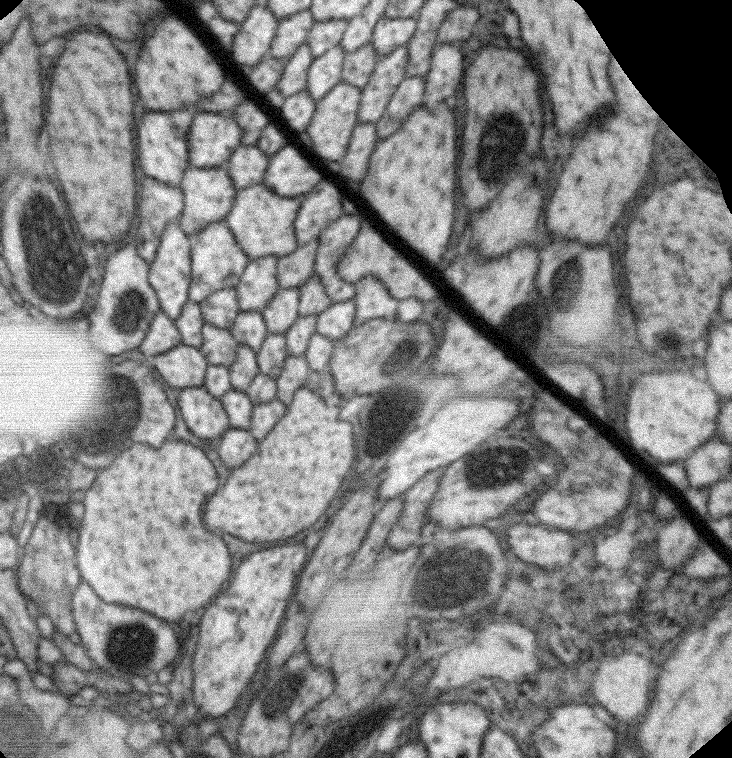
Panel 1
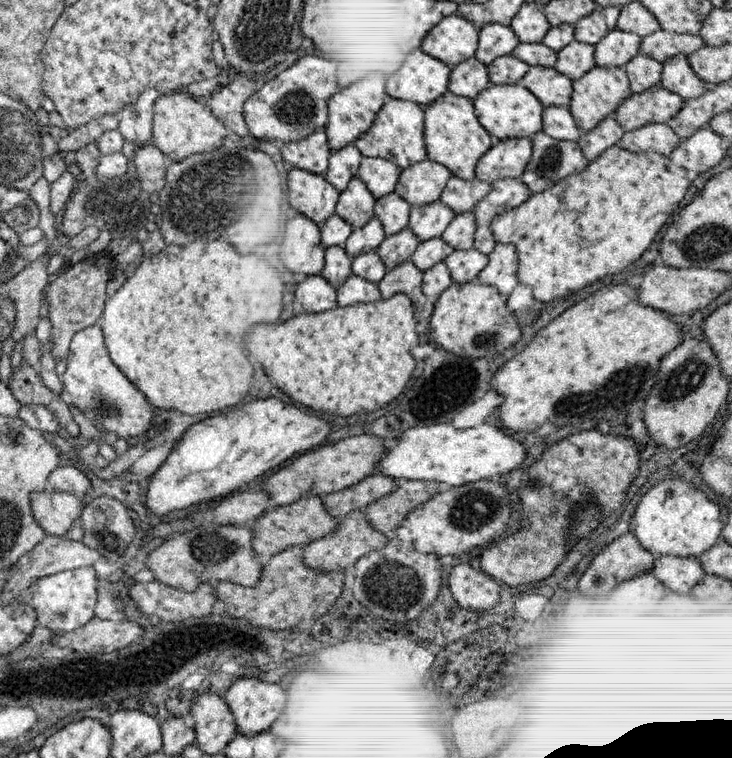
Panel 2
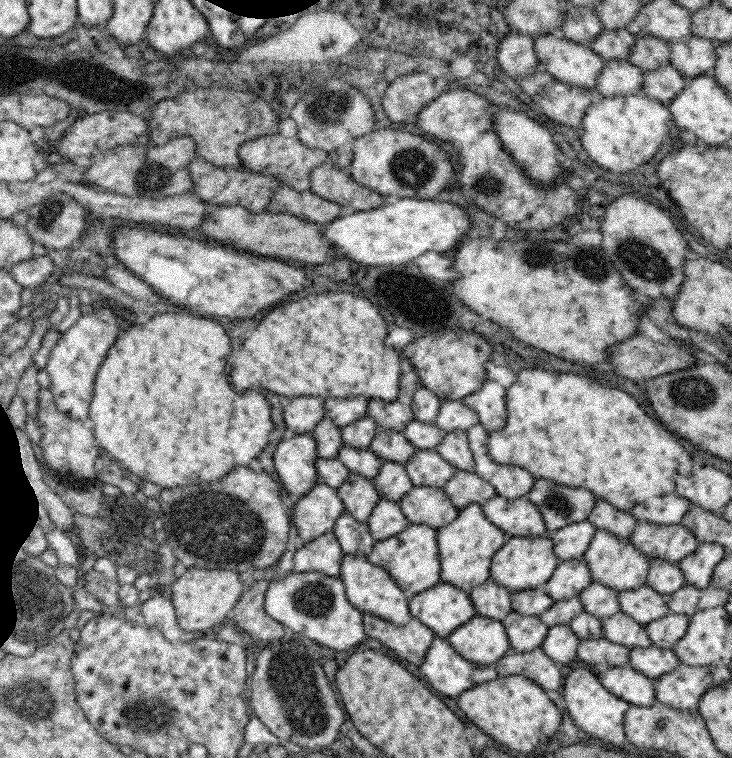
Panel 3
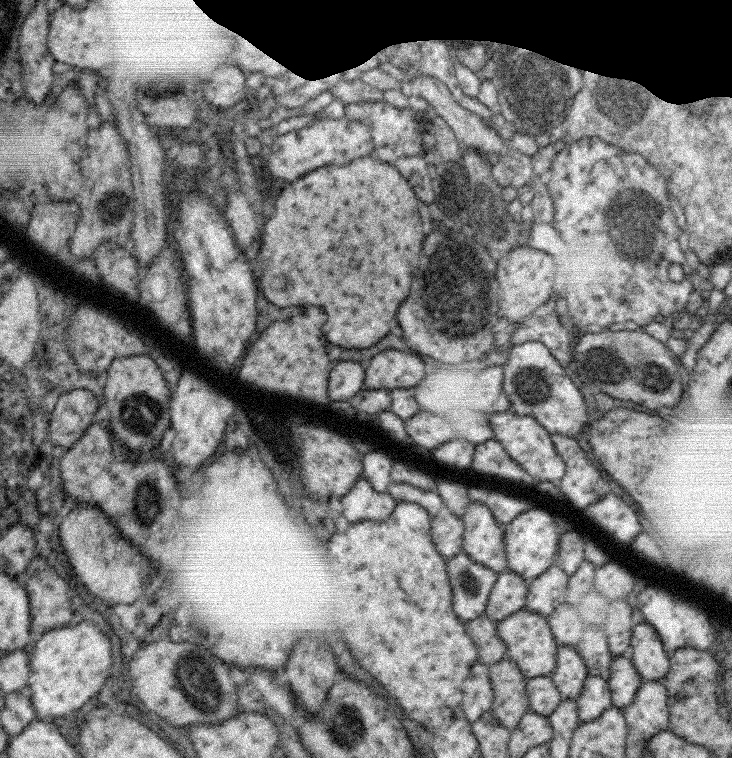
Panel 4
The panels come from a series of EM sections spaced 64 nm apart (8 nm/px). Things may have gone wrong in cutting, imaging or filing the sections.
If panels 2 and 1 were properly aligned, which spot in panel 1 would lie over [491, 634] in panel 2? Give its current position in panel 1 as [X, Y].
[581, 588]

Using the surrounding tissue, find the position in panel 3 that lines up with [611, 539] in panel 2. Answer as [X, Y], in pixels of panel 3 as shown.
[554, 118]

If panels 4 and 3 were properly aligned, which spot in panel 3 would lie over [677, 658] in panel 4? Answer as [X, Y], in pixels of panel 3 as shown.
[634, 717]

